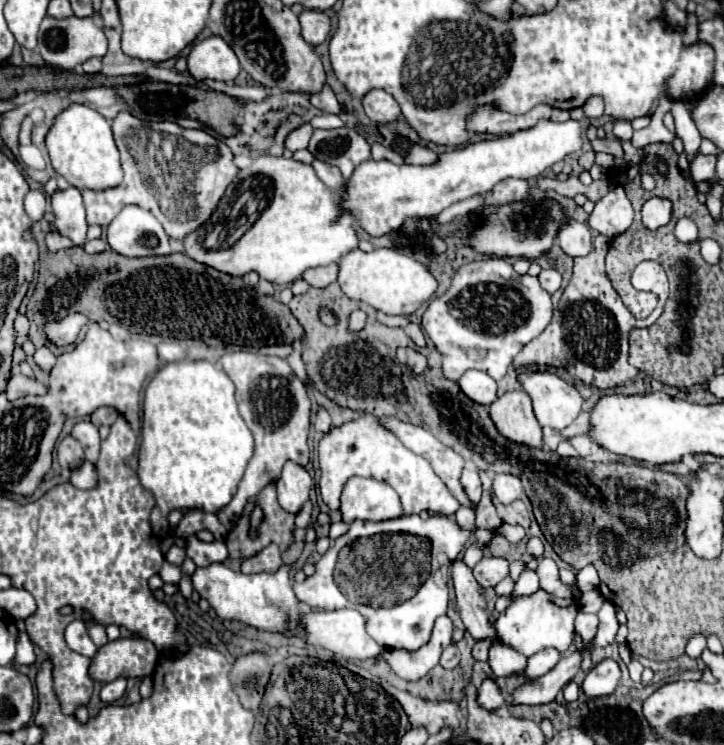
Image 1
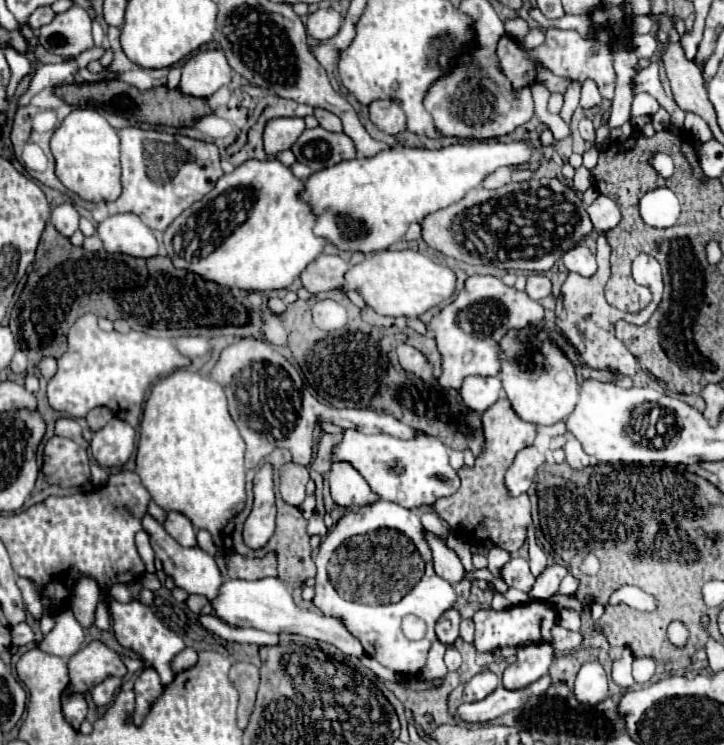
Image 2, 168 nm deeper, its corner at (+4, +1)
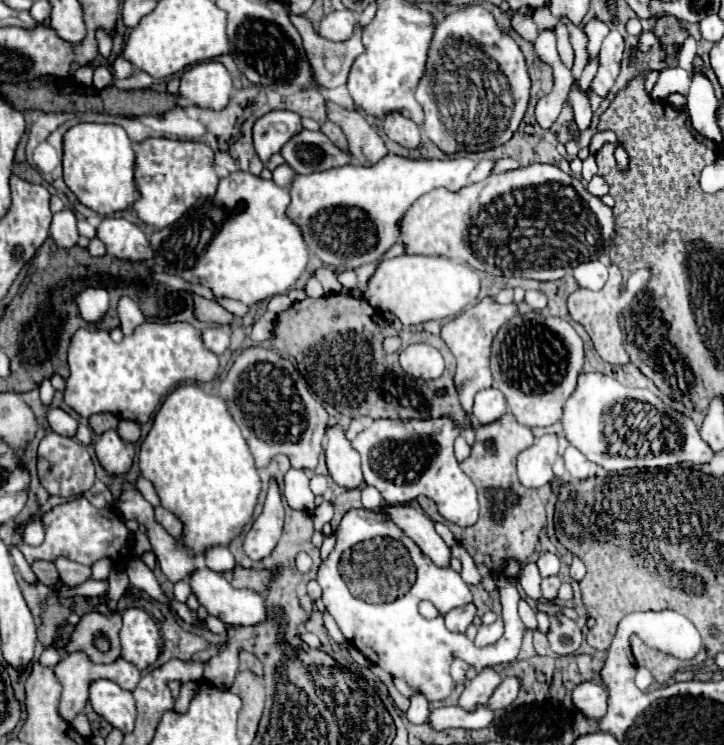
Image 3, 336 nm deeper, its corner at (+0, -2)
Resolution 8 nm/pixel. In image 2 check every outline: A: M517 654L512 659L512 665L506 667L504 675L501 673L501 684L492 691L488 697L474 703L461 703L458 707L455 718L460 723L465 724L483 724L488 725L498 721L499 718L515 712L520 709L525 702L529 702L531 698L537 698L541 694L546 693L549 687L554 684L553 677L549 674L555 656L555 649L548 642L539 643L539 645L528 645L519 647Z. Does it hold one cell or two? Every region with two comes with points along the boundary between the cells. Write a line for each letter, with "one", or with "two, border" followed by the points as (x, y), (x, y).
A: two, border (548, 674), (545, 673), (521, 688), (505, 688), (501, 683)

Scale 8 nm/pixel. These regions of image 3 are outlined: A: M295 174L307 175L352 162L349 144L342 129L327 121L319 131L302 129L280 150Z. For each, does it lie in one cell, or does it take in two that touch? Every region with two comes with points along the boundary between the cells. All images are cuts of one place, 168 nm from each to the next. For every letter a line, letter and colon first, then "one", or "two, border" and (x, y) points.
A: two, border (319, 131), (337, 147), (348, 152)

